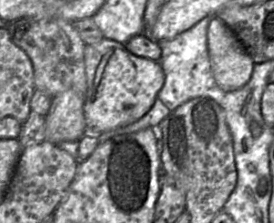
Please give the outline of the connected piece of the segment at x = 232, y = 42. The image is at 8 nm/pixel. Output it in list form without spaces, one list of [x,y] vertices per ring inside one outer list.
[[[216,16],[207,28],[207,47],[212,75],[222,90],[237,90],[249,80],[255,63],[235,33]]]

